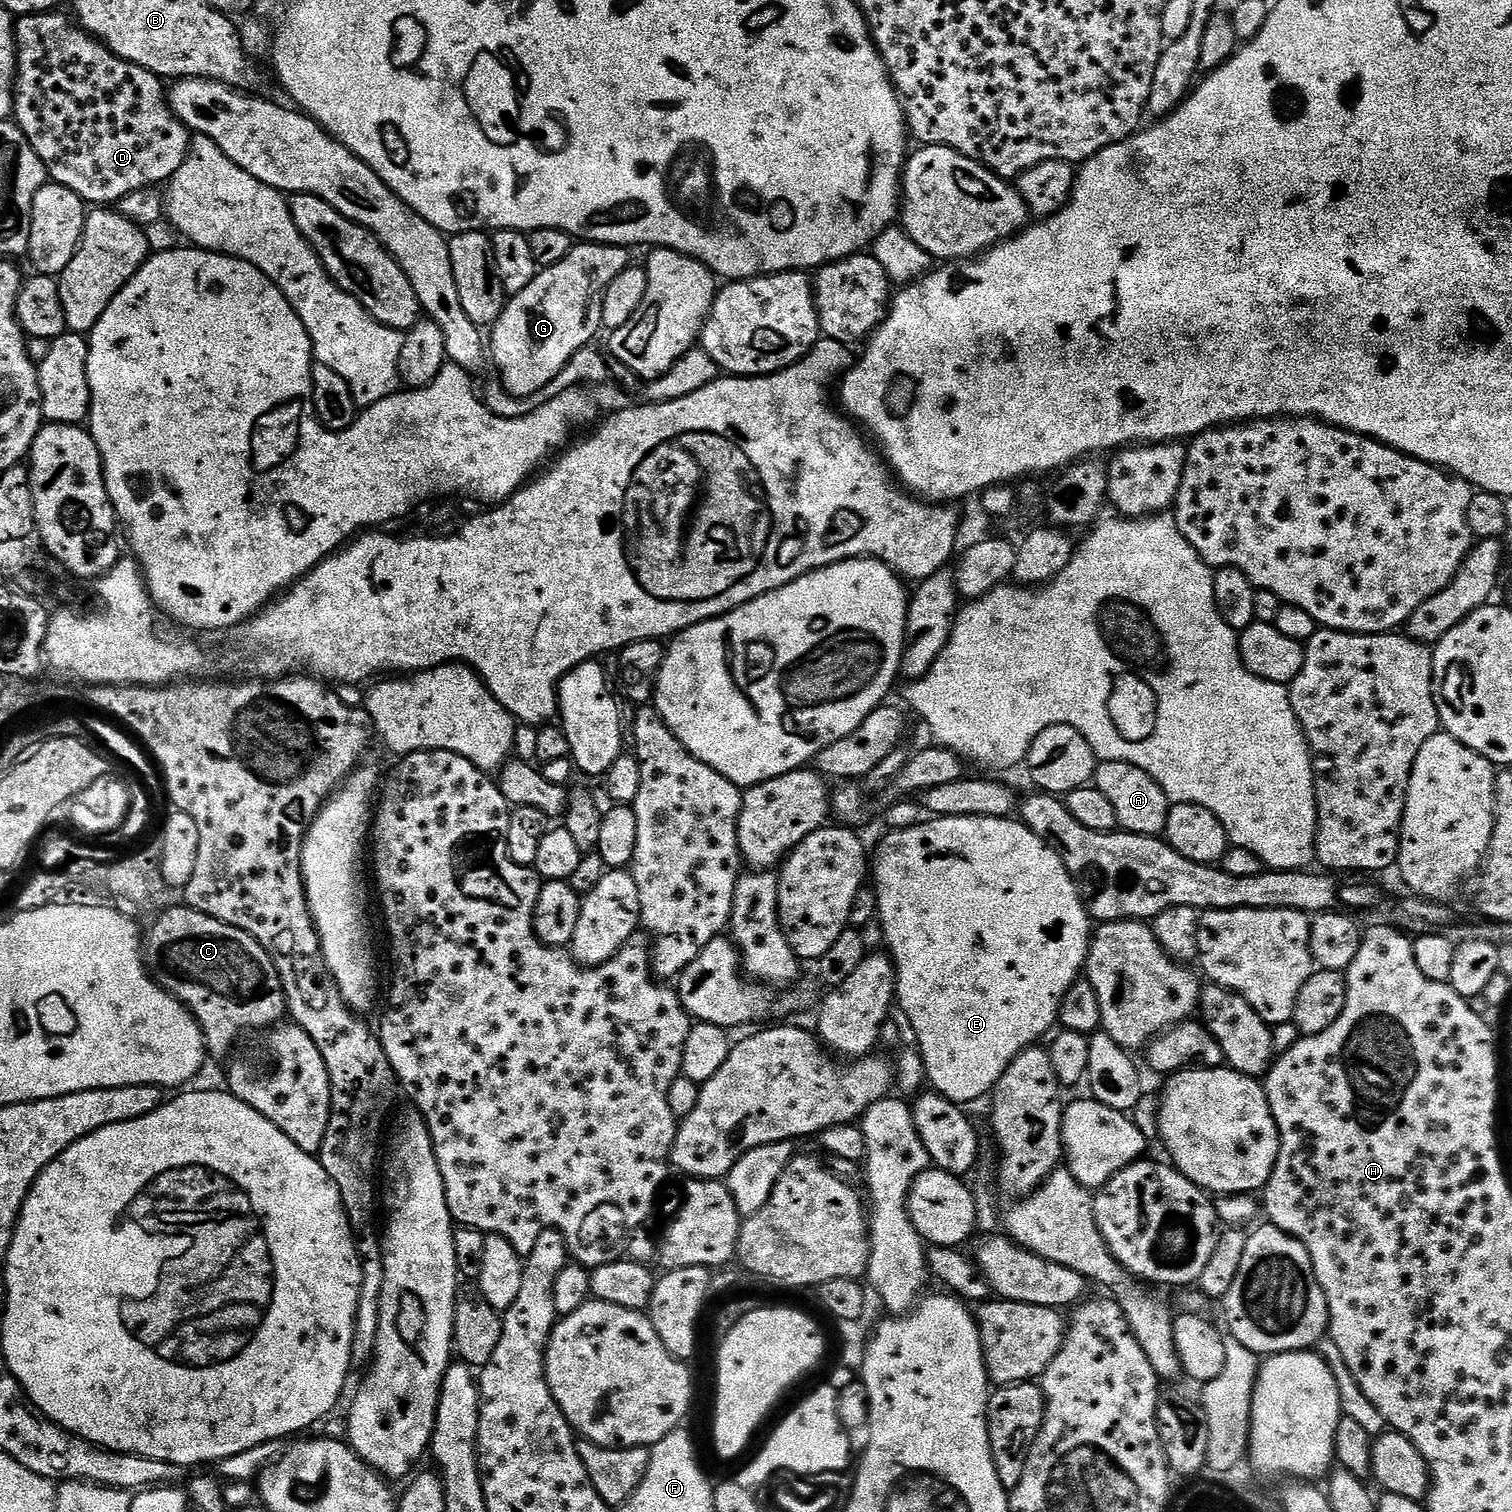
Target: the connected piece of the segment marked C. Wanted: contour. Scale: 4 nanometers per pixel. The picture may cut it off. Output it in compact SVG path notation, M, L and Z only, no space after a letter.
M187 906L179 907L180 908L169 907L167 910L161 911L159 915L155 917L155 920L157 919L156 925L154 925L149 932L147 929L146 932L146 943L142 948L144 959L152 979L155 980L160 987L165 988L175 1000L180 1000L192 1011L193 1018L200 1023L200 1029L204 1032L204 1042L207 1051L211 1053L211 1055L213 1052L216 1056L226 1055L225 1057L227 1057L229 1053L237 1047L236 1039L238 1039L243 1032L248 1032L251 1028L260 1028L256 1030L268 1030L273 1026L279 1025L281 1021L285 1019L286 1013L288 1012L288 1000L284 997L284 984L280 981L280 975L276 969L276 962L273 960L272 955L268 953L250 933L238 930L226 922L218 922L218 918L210 918L206 914L202 914L193 908Z

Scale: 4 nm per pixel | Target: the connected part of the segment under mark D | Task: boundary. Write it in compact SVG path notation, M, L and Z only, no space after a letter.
M60 14L21 16L15 21L14 123L42 158L49 177L92 206L112 206L134 190L171 180L188 156L190 133L174 114L165 81L142 66L118 58L95 36L56 15Z

